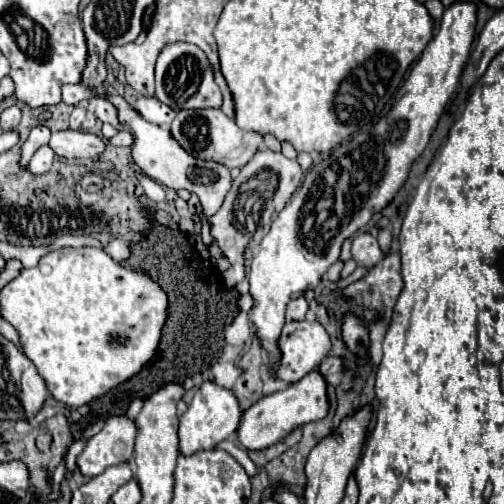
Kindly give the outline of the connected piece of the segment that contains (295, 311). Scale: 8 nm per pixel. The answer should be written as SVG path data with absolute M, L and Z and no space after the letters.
M304 296L300 298L294 298L288 302L288 308L286 308L286 320L304 320L308 312L308 302Z

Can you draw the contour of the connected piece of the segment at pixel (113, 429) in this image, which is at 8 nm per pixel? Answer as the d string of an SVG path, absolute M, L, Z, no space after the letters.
M110 416L104 428L86 442L78 458L78 468L84 476L98 476L106 468L128 462L134 454L136 422L128 416Z

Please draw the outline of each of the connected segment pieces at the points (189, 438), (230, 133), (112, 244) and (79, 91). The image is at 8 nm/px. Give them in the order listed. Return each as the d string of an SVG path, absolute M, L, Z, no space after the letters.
M204 382L200 390L194 394L188 410L180 416L180 428L178 428L180 454L192 456L200 450L216 448L220 442L228 440L236 432L238 422L240 422L240 408L232 390L222 388L214 382Z
M206 108L206 110L180 110L170 126L172 138L192 156L200 160L214 160L228 168L242 168L256 150L264 144L264 138L258 132L246 132L236 126L220 108Z
M112 238L108 242L108 246L104 248L108 256L112 256L116 262L126 262L130 258L130 248L128 248L128 242L124 242L122 238Z
M66 84L62 88L62 102L76 106L80 102L86 102L90 96L90 90L84 84Z

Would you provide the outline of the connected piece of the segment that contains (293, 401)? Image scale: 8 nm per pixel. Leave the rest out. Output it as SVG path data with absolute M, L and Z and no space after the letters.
M312 370L300 382L290 384L286 390L276 392L272 396L264 396L262 400L258 400L254 406L250 406L244 412L244 418L240 422L238 442L242 444L242 448L246 448L246 450L270 448L270 446L282 442L298 426L304 426L314 420L322 420L330 408L326 386L328 386L326 378L318 370Z

